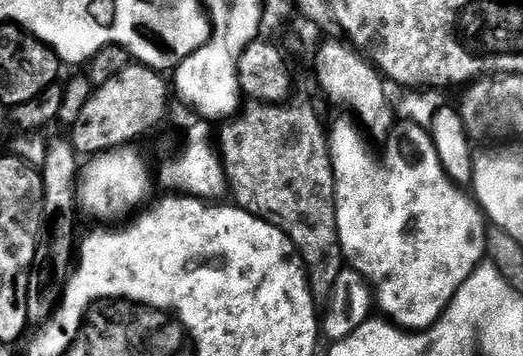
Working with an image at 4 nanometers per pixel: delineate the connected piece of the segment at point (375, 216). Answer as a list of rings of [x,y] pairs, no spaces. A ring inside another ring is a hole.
[[[359,127],[353,131],[339,131],[339,135],[333,135],[335,136],[335,150],[331,152],[331,164],[335,170],[335,216],[337,217],[339,248],[343,251],[346,266],[363,276],[373,288],[374,294],[377,296],[378,310],[380,307],[384,311],[380,312],[390,322],[409,331],[425,331],[443,316],[444,311],[450,306],[455,295],[461,289],[461,285],[465,285],[465,281],[475,272],[476,267],[484,262],[487,254],[488,232],[486,230],[466,231],[467,222],[471,219],[472,200],[470,198],[467,200],[459,192],[462,190],[447,175],[441,159],[437,156],[435,143],[428,134],[420,134],[419,143],[417,139],[417,141],[412,141],[407,147],[391,147],[391,155],[386,155],[387,167],[379,167],[379,162],[375,163],[377,156],[373,159],[367,159],[367,155],[363,155],[363,147],[359,147],[359,143],[355,143],[355,133],[358,130]]]

